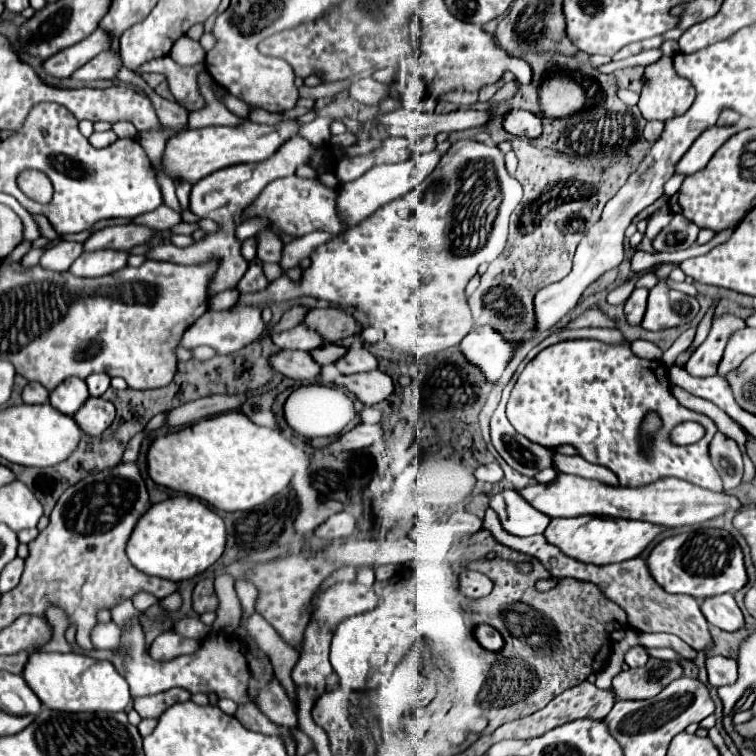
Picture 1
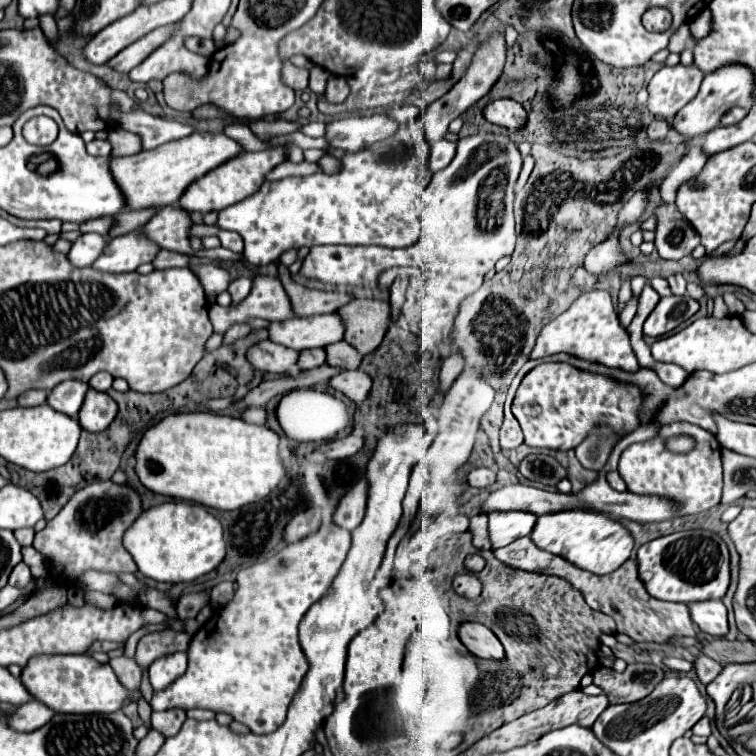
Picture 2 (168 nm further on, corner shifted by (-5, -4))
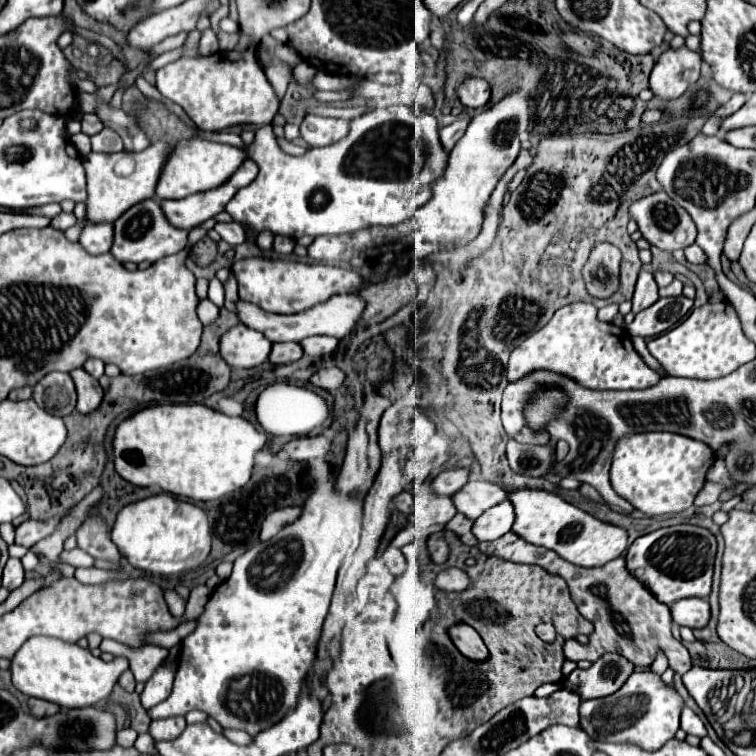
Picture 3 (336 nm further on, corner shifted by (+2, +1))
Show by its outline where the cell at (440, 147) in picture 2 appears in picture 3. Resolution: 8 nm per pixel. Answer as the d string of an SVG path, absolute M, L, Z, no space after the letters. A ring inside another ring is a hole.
M459 118L459 120L455 120L453 124L449 124L449 126L445 126L445 128L439 130L441 144L443 144L443 148L445 148L447 152L449 152L449 150L455 146L455 142L465 134L469 122L471 122L471 118Z

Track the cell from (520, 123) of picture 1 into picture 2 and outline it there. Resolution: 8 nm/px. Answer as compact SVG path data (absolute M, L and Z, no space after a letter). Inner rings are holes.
M496 99L496 101L488 103L488 107L484 109L484 117L490 123L500 125L508 131L518 131L518 129L526 127L526 123L528 123L526 109L514 99Z

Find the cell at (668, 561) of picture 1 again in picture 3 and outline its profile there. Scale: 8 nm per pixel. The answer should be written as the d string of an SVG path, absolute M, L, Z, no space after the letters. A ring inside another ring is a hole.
M679 524L637 538L627 548L625 558L631 576L635 576L645 588L649 588L659 602L673 604L681 598L709 598L715 550L717 542L709 530L701 526Z

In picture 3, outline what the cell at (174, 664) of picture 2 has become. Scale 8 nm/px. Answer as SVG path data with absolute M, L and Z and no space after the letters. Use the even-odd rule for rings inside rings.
M159 666L157 672L147 680L147 686L141 694L141 704L143 704L145 710L157 706L159 702L163 702L171 694L173 676L175 676L175 668Z

